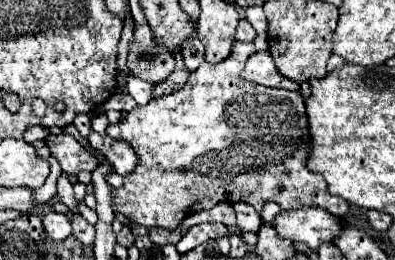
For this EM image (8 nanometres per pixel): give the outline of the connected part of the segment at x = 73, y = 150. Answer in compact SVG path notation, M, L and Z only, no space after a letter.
M48 134L46 144L48 144L50 152L58 158L62 170L68 172L68 174L78 174L82 170L92 172L96 168L96 164L98 164L98 158L92 156L92 152L88 152L70 134L58 134L58 136Z

